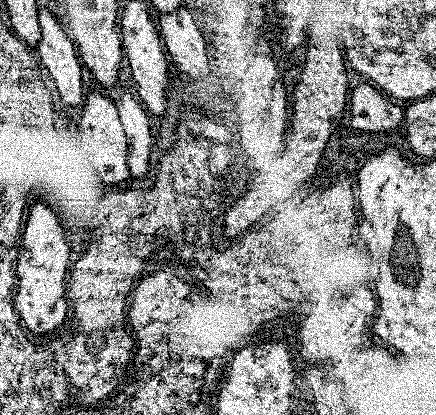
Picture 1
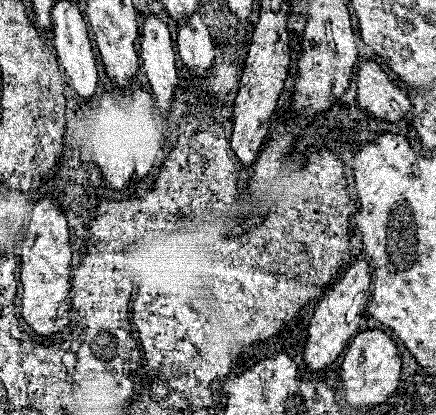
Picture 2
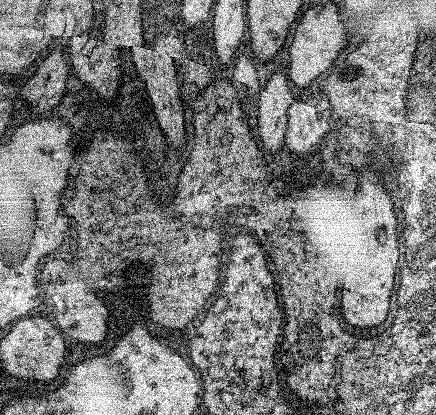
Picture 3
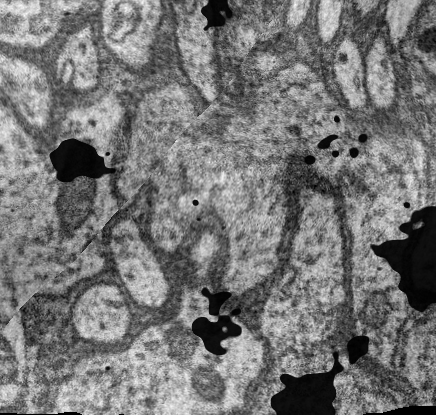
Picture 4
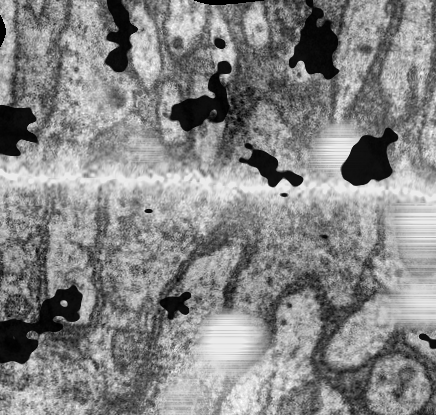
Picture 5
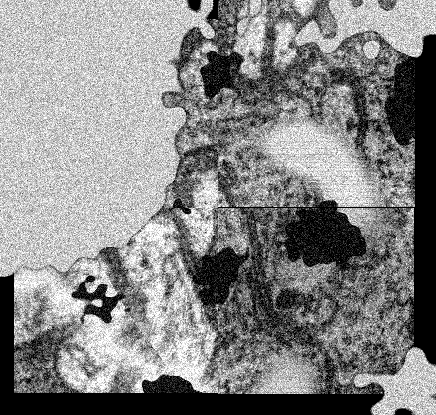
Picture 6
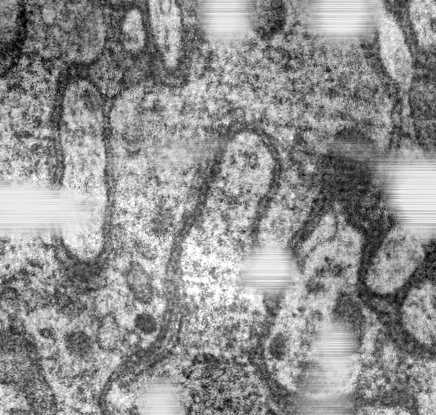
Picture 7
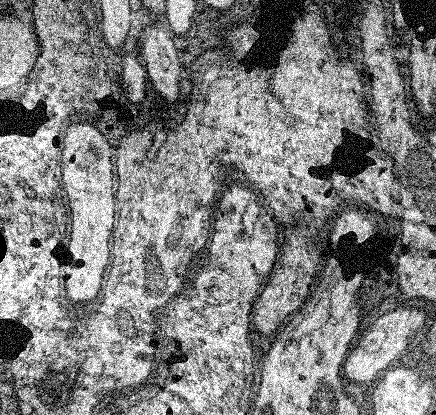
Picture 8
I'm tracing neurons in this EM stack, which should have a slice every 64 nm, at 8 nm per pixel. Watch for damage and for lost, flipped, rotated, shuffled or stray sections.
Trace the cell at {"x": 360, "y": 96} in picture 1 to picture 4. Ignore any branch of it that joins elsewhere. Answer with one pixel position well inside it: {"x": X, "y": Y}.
{"x": 80, "y": 50}

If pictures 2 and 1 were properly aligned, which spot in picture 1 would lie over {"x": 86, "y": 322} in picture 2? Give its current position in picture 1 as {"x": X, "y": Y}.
{"x": 81, "y": 313}

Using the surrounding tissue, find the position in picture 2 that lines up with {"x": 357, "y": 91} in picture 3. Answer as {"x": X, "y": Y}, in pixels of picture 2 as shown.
{"x": 40, "y": 82}

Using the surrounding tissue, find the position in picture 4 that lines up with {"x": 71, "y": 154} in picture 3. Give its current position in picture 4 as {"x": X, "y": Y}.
{"x": 123, "y": 139}

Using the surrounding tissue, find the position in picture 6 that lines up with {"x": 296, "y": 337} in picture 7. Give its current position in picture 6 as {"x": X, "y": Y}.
{"x": 182, "y": 322}

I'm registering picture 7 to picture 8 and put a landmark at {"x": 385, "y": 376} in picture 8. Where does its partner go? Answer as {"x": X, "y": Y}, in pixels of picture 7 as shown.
{"x": 417, "y": 282}

